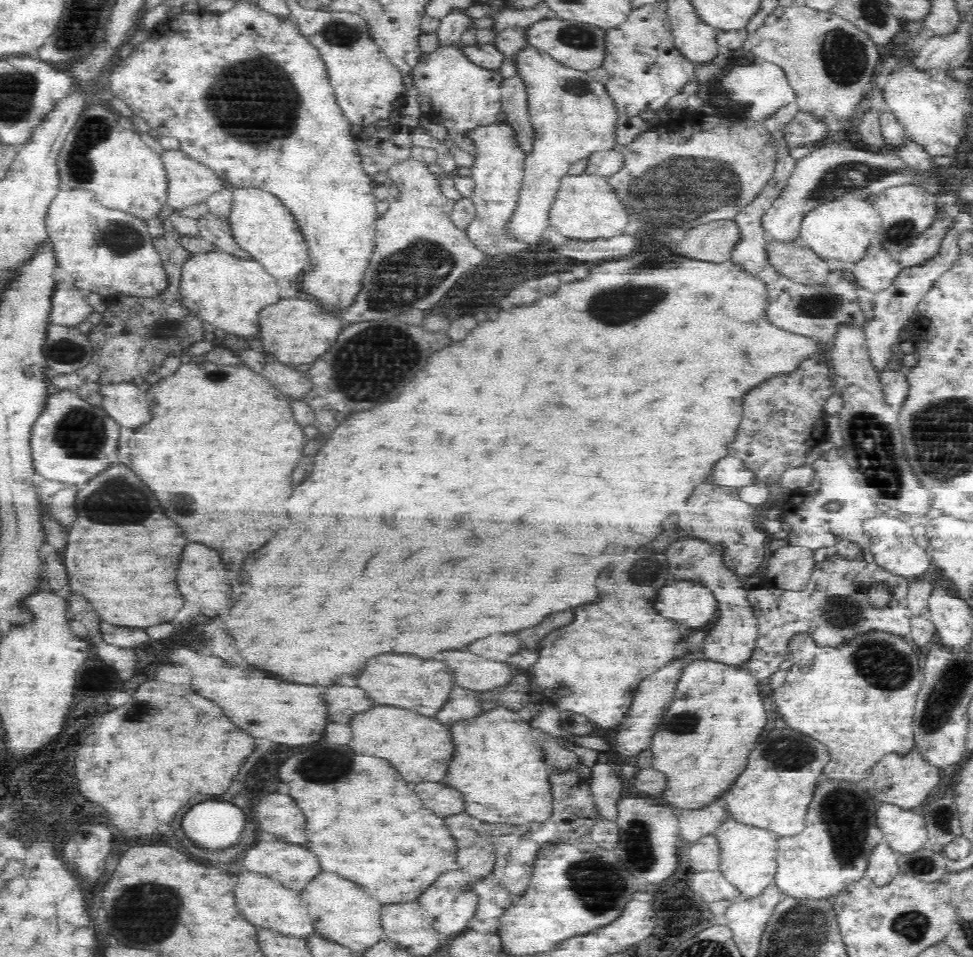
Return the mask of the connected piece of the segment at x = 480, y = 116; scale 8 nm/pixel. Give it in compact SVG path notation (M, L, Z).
M442 46L430 54L421 54L418 64L411 72L413 85L418 92L430 98L428 118L446 128L454 148L469 154L476 154L475 146L463 134L480 125L487 125L503 117L500 105L499 82L503 75L499 70L488 70L470 63L458 46Z

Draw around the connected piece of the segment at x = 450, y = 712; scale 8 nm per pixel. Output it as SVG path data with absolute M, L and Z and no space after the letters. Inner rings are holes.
M454 685L451 688L450 698L446 704L436 712L436 719L442 724L450 724L458 719L467 719L482 712L480 707L482 697L478 691Z

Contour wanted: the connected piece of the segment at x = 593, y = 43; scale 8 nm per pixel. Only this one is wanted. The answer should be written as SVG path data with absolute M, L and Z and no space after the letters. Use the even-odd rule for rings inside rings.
M555 16L534 21L525 27L524 40L526 40L527 46L550 56L563 67L576 68L579 72L588 72L602 66L602 62L604 62L605 31L600 28L586 23L560 20Z

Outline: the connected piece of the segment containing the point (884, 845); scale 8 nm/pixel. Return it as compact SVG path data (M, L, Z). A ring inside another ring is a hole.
M886 840L877 842L866 857L865 877L872 878L876 885L888 884L900 872L896 855Z

